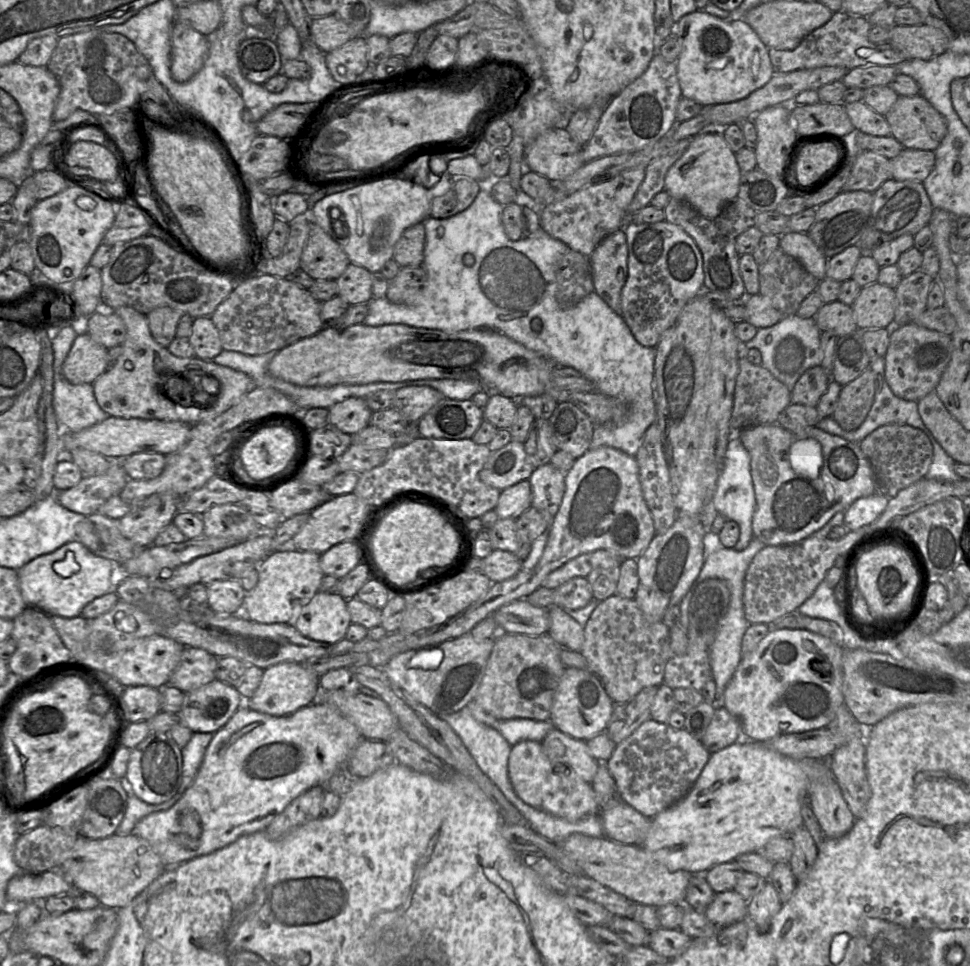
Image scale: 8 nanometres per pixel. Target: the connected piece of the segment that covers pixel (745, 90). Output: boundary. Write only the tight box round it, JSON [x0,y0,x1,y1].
[674,9,775,106]

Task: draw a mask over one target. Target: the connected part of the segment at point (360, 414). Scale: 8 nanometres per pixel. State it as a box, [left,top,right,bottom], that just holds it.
[328,397,373,436]

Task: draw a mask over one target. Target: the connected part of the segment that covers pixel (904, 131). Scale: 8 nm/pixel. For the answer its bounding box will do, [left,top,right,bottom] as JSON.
[885,96,947,151]

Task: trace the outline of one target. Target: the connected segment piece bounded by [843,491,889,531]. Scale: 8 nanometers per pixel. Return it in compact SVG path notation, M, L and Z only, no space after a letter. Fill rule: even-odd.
M879 491L857 499L844 511L843 526L853 531L872 523L885 510L888 501L889 498Z

